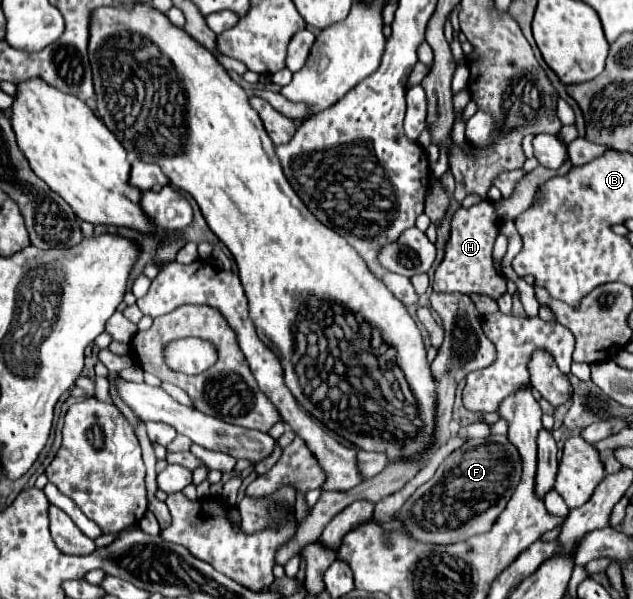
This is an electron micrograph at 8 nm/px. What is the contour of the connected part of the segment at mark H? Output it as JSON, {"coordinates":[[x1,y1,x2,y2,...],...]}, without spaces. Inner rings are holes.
{"coordinates":[[484,199,478,205,468,209,460,207,452,217,452,231,450,241,446,243,446,255,440,267,434,273,434,291,436,293,482,293,492,299,498,299,506,291,506,279,496,273,492,261,492,247,494,239,498,237,500,219,494,209,494,203]]}

